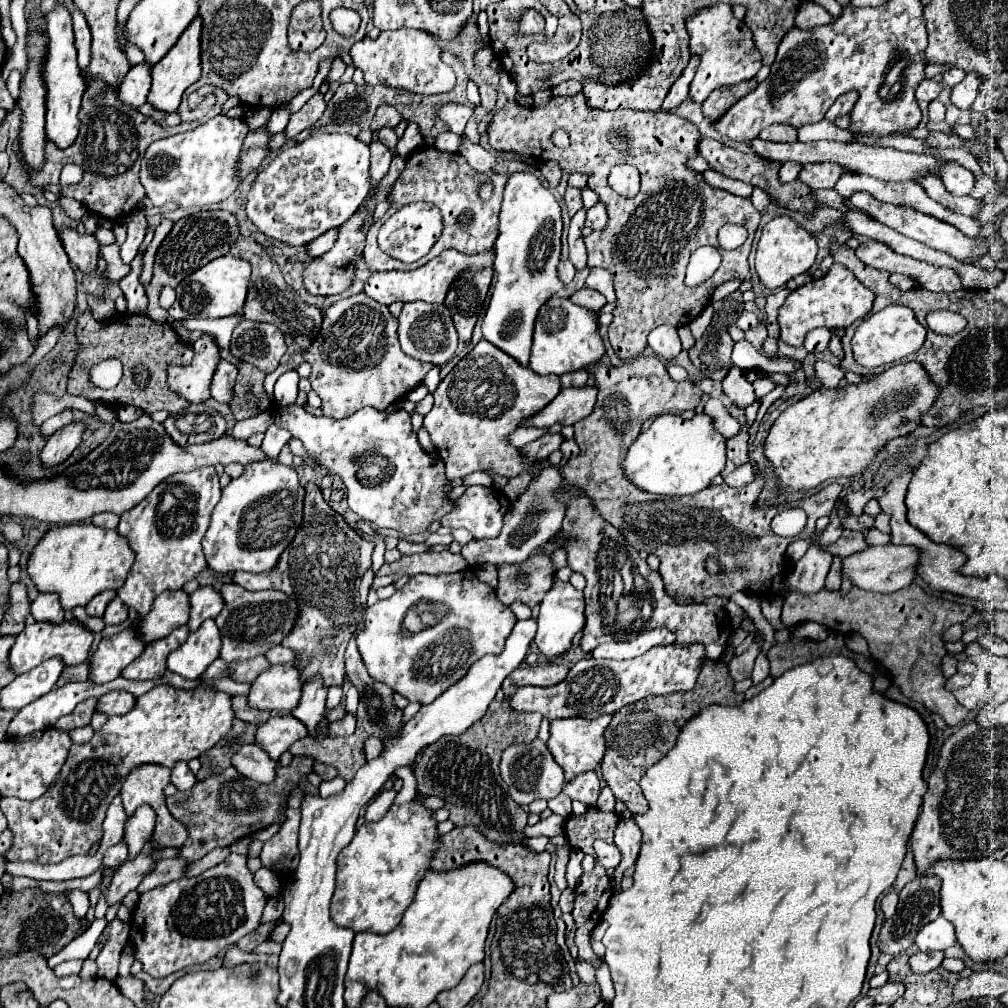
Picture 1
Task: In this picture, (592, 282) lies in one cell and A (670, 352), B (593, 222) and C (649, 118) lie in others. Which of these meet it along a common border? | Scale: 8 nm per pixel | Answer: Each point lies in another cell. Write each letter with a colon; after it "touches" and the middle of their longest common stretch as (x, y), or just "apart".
A: apart
B: apart
C: touches (612, 277)

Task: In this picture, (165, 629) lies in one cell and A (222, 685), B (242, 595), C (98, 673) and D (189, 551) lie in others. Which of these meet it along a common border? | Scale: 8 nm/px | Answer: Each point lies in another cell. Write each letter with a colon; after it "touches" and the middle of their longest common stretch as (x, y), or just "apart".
A: apart
B: apart
C: touches (139, 634)
D: touches (155, 597)

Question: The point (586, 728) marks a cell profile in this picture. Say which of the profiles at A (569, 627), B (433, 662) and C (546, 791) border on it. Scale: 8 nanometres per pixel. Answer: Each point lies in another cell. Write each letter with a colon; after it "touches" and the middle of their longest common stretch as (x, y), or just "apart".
A: apart
B: apart
C: touches (556, 762)

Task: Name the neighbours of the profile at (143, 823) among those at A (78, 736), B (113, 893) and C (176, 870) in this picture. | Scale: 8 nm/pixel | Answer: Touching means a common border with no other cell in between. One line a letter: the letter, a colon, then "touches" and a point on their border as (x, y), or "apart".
A: apart
B: touches (140, 852)
C: apart

